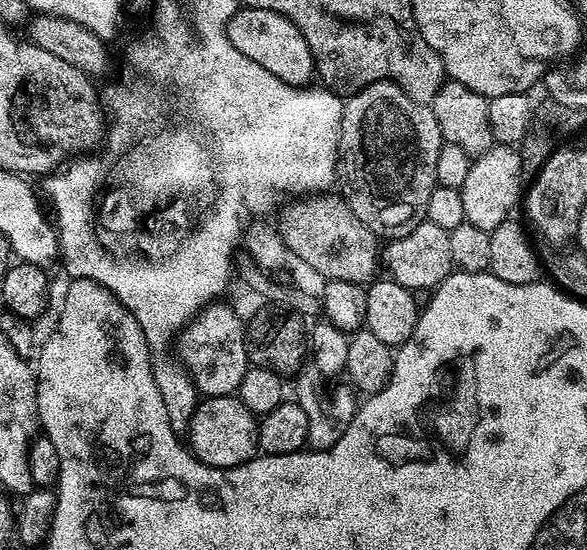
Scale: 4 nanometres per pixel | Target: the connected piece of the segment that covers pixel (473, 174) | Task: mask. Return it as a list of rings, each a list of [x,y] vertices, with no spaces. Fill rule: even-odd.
[[[492,145],[489,152],[478,155],[465,176],[465,184],[459,187],[461,204],[465,204],[465,220],[477,224],[477,228],[493,231],[512,217],[511,209],[518,204],[525,190],[521,172],[519,151],[514,146]]]

